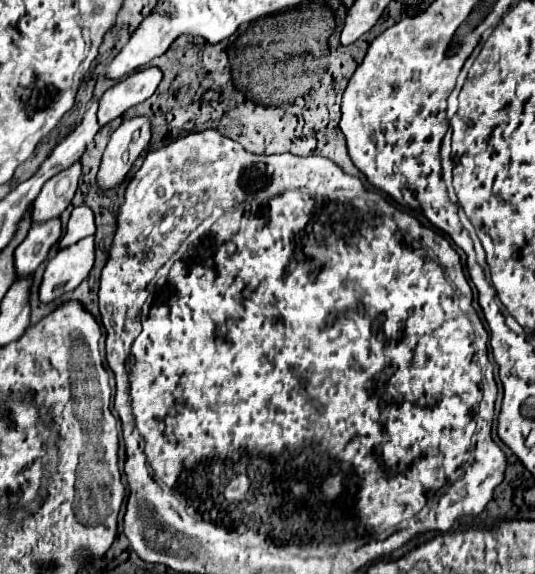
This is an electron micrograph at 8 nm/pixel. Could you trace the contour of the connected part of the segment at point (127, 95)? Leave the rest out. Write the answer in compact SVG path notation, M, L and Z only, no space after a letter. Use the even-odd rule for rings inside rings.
M149 67L143 71L135 71L127 75L123 81L109 87L99 99L99 111L97 111L99 125L101 127L107 125L109 121L121 117L133 105L149 99L155 93L159 81L161 81L161 71Z

